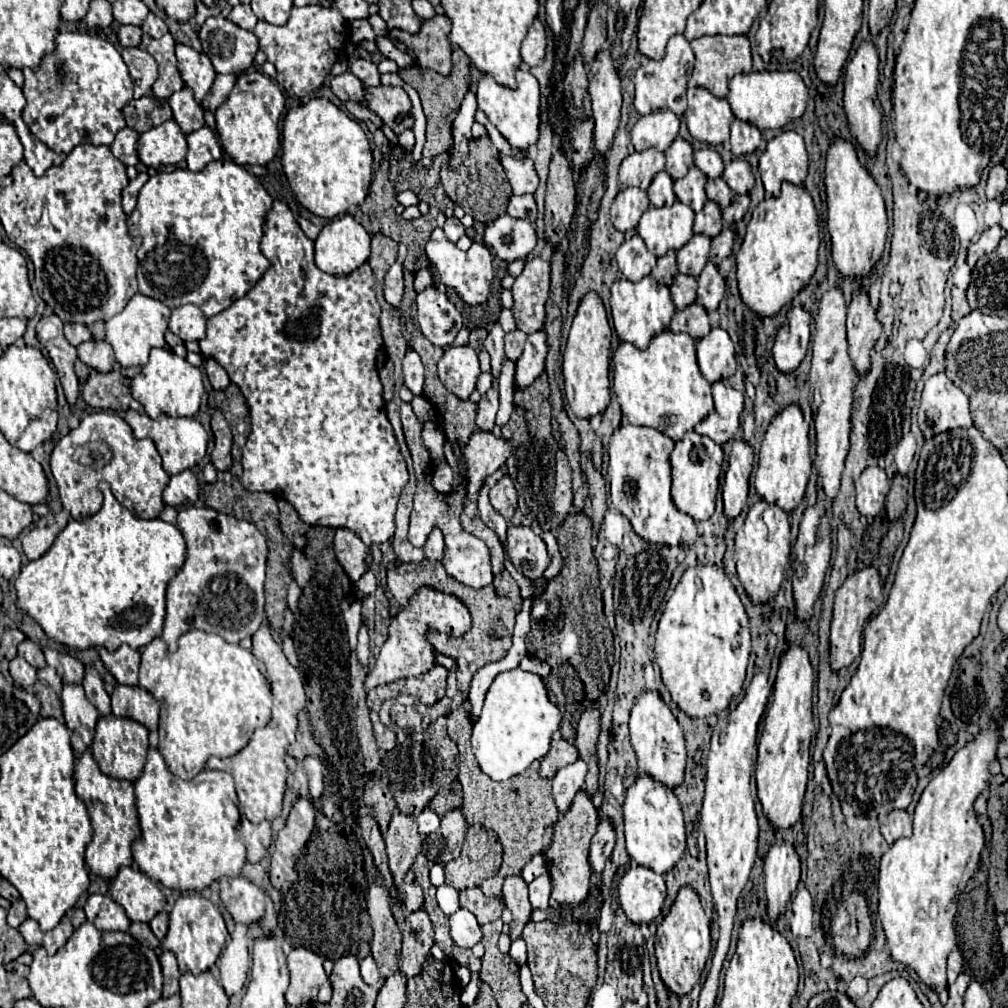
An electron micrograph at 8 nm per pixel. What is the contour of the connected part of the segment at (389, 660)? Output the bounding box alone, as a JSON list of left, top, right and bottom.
[365,586,471,690]

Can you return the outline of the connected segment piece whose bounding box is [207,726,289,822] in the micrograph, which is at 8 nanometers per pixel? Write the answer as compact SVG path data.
M263 726L255 730L253 738L239 754L231 758L211 758L207 762L207 768L223 770L233 776L241 812L247 816L249 822L273 820L281 814L281 804L285 796L285 778L287 778L287 766L285 766L287 746L289 740L281 730L277 730L275 726Z

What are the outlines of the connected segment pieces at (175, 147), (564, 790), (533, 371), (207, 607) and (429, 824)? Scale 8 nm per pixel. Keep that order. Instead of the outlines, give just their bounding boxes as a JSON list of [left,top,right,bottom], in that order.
[[137,120,187,168],[553,758,587,814],[515,330,547,386],[161,506,267,650],[417,808,439,834]]

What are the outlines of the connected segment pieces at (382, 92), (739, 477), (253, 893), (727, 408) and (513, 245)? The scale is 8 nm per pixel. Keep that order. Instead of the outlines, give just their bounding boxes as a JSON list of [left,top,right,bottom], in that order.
[[367,86,413,134],[723,440,753,522],[221,876,265,926],[695,380,745,446],[485,214,537,262]]

